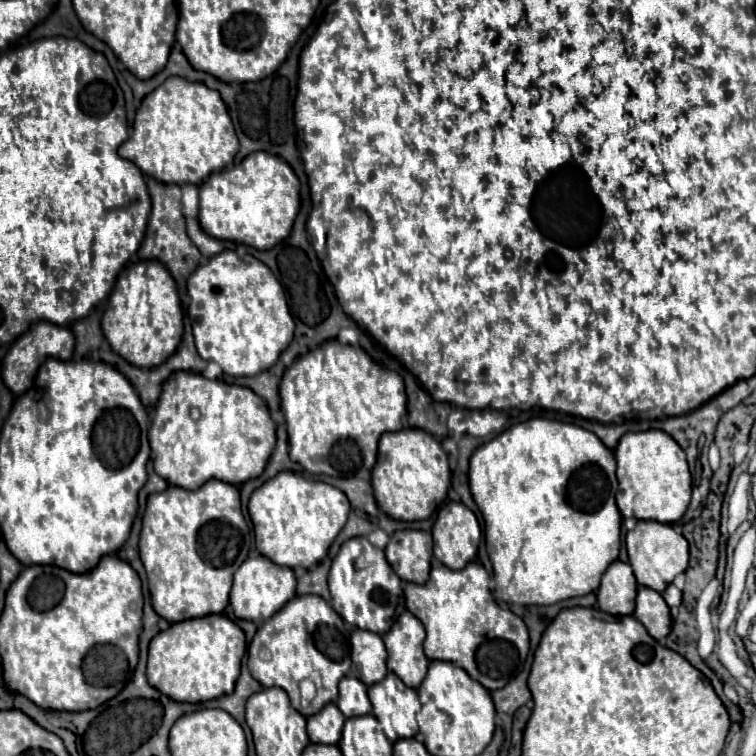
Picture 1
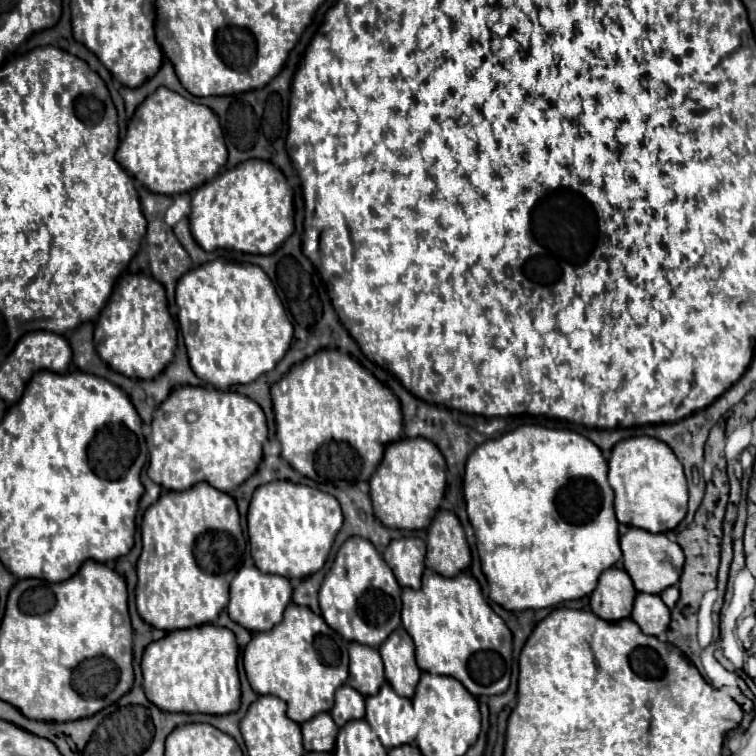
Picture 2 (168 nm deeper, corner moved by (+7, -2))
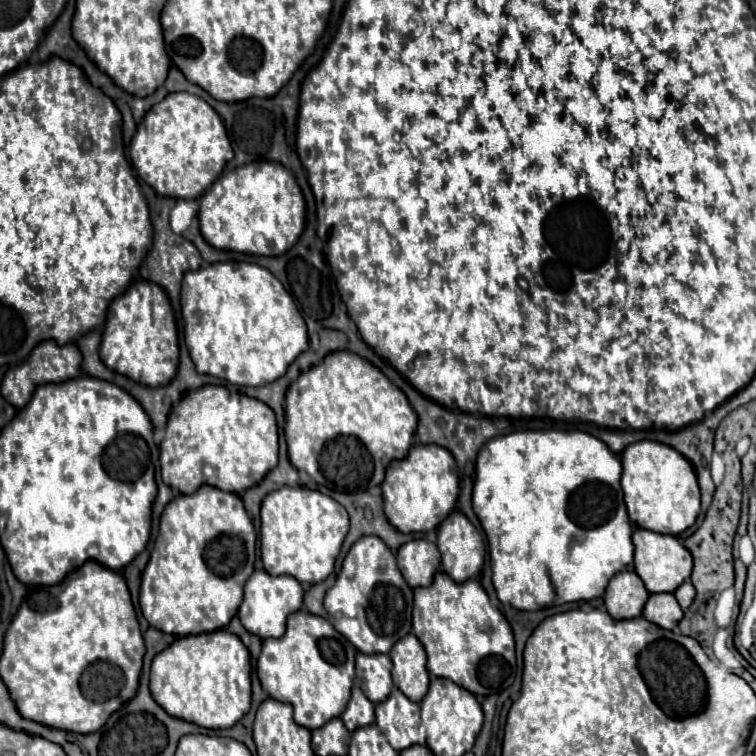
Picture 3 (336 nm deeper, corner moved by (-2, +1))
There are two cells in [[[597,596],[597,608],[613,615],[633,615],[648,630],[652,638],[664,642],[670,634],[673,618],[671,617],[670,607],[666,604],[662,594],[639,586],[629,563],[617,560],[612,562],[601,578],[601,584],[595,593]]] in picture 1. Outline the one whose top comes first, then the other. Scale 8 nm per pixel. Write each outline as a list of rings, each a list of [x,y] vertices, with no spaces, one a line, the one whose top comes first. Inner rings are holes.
[[[616,559],[602,575],[596,606],[607,614],[633,615],[638,587],[630,564]]]
[[[639,586],[635,603],[633,616],[642,622],[652,638],[664,642],[671,632],[673,618],[670,615],[670,607],[666,604],[662,594],[645,586]]]

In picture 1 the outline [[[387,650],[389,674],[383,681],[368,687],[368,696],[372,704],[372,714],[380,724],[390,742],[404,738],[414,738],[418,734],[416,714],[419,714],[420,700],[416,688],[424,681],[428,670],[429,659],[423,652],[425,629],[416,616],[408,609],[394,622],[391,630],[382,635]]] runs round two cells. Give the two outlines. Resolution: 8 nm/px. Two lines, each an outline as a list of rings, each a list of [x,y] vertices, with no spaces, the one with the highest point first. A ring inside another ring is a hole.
[[[406,609],[382,638],[387,650],[389,671],[406,686],[414,690],[419,688],[429,665],[429,659],[423,652],[425,629],[420,620]]]
[[[389,671],[383,681],[368,687],[372,714],[390,742],[414,738],[418,734],[416,714],[420,700],[412,687],[406,686],[396,674]]]

